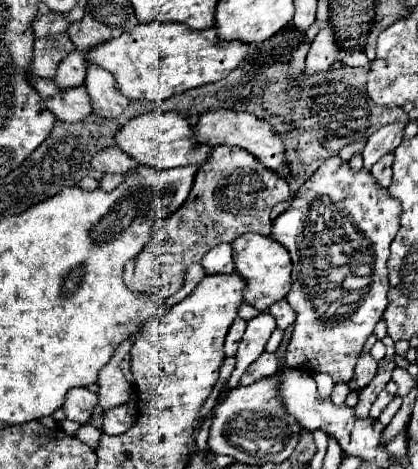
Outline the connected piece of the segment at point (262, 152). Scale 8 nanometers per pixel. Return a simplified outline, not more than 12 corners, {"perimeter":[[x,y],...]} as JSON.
{"perimeter":[[209,109],[197,143],[237,145],[287,175],[283,141],[249,111]]}

